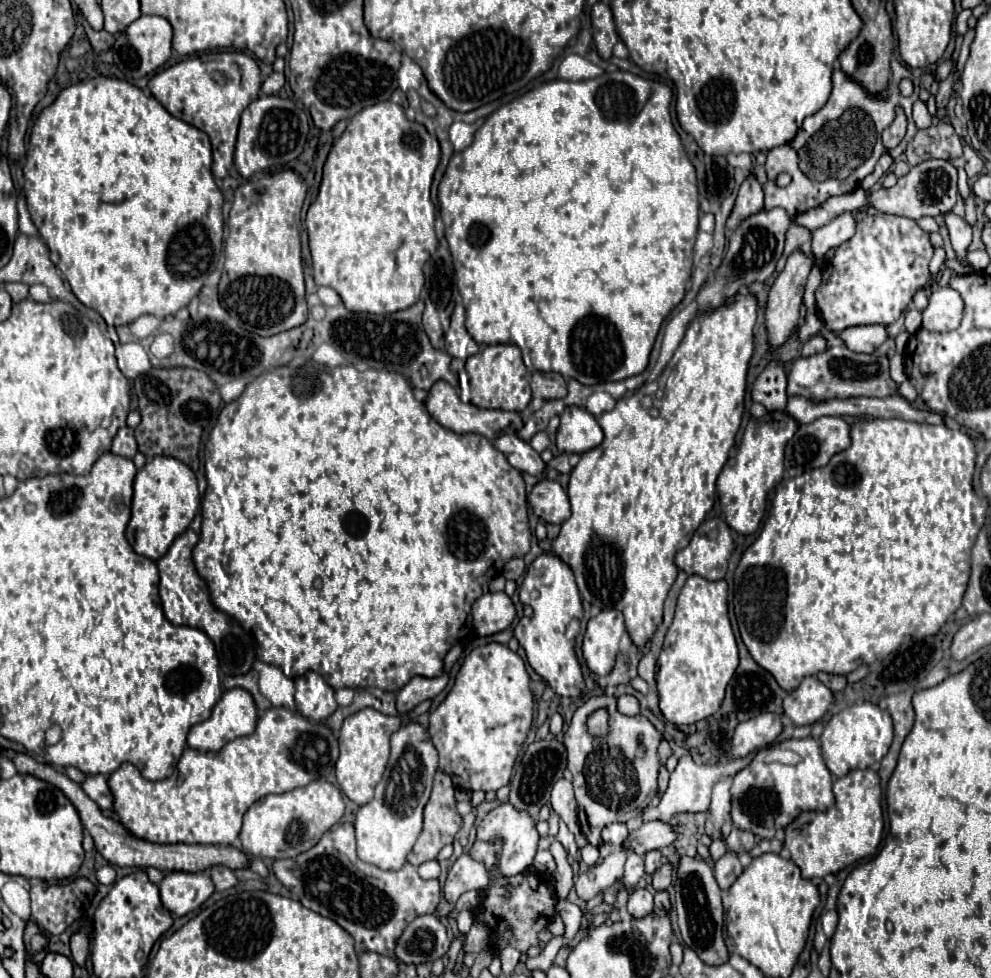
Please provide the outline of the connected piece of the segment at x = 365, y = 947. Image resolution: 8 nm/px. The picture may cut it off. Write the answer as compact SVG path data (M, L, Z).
M338 823L306 853L272 863L276 879L290 889L304 907L330 917L356 941L356 953L372 951L394 957L394 945L404 927L418 915L434 913L440 903L440 883L424 881L416 867L404 863L398 871L382 871L356 857L356 837L352 823Z

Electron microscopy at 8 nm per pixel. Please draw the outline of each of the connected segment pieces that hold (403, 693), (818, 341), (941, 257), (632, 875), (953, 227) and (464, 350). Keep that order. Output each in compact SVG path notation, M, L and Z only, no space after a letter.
M443 673L442 677L412 677L396 695L396 707L400 713L408 713L410 709L414 709L418 703L426 701L426 699L434 699L449 682L449 674Z
M814 335L814 337L810 337L810 339L804 343L802 355L804 355L804 357L810 357L810 355L816 355L816 353L820 353L820 351L824 351L824 349L826 349L826 339L820 337L820 335Z
M943 247L934 248L933 257L929 263L929 271L932 276L939 273L942 264L946 259L946 253Z
M632 853L624 865L624 875L622 875L622 887L618 889L626 889L628 893L634 889L634 885L644 877L644 857Z
M946 213L946 227L950 233L952 249L956 251L958 257L964 257L968 245L972 243L972 227L962 217L958 217L954 213Z
M454 307L450 329L445 335L445 349L453 358L466 360L479 351L479 345L468 335L465 327L465 308Z

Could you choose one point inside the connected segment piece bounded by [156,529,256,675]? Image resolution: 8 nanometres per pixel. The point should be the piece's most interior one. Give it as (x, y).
(184, 596)

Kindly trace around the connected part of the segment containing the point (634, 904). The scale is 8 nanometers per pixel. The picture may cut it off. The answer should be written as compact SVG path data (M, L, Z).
M634 889L634 893L628 899L628 913L632 917L646 917L654 911L654 899L652 893L646 889Z

